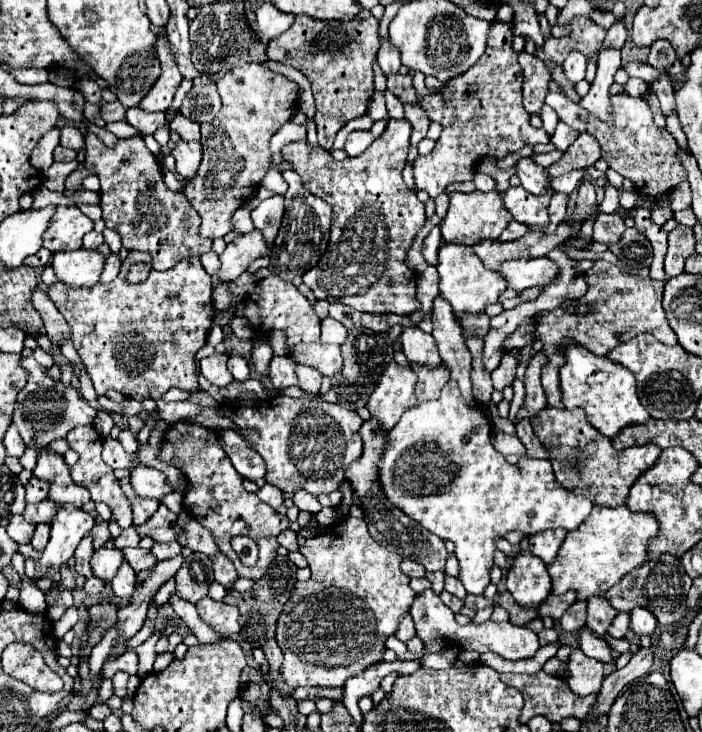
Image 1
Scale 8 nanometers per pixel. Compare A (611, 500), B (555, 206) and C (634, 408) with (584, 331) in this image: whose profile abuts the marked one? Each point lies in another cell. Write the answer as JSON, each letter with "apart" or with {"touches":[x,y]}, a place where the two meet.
{"A":{"touches":[555,407]},"B":"apart","C":{"touches":[559,380]}}

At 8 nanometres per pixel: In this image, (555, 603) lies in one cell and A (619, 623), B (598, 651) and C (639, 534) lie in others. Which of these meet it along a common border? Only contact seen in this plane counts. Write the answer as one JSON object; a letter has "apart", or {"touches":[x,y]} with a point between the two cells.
{"A":"apart","B":"apart","C":{"touches":[565,592]}}

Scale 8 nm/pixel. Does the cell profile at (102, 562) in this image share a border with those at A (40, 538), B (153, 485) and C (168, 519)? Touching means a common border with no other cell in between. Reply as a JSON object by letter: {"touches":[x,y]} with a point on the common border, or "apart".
{"A":"apart","B":"apart","C":"apart"}

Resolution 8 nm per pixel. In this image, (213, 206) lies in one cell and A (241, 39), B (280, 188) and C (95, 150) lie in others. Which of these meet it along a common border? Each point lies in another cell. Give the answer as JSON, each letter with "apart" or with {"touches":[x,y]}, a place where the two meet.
{"A":{"touches":[238,66]},"B":{"touches":[264,176]},"C":{"touches":[198,215]}}

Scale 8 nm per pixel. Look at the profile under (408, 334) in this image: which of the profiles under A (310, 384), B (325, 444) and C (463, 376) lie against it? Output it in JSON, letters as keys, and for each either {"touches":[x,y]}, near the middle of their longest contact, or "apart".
{"A":"apart","B":"apart","C":{"touches":[436,347]}}

